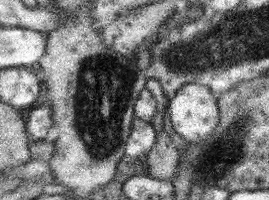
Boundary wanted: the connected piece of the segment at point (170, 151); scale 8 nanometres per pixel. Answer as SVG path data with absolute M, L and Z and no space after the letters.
M158 132L156 143L150 150L152 177L174 183L180 160L181 153L174 147L170 133Z

